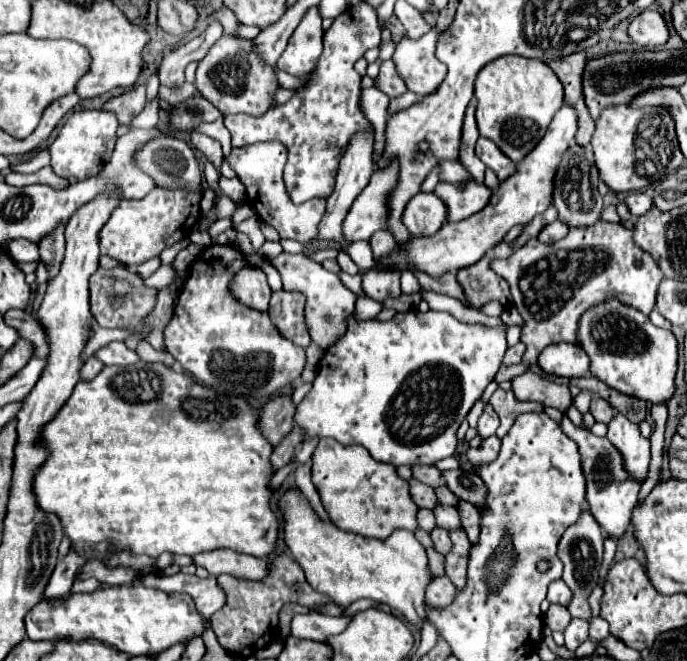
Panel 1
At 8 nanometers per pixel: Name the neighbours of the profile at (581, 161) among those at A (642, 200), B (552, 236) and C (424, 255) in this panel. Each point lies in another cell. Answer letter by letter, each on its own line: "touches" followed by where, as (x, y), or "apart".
A: apart
B: touches (563, 222)
C: touches (557, 171)

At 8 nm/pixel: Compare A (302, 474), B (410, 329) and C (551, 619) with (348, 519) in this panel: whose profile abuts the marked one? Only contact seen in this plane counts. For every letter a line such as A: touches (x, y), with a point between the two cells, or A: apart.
A: touches (318, 492)
B: touches (352, 444)
C: apart

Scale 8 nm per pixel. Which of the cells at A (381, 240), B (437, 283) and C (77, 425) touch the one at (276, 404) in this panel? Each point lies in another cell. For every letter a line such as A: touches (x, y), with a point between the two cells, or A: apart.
A: apart
B: apart
C: touches (262, 430)

